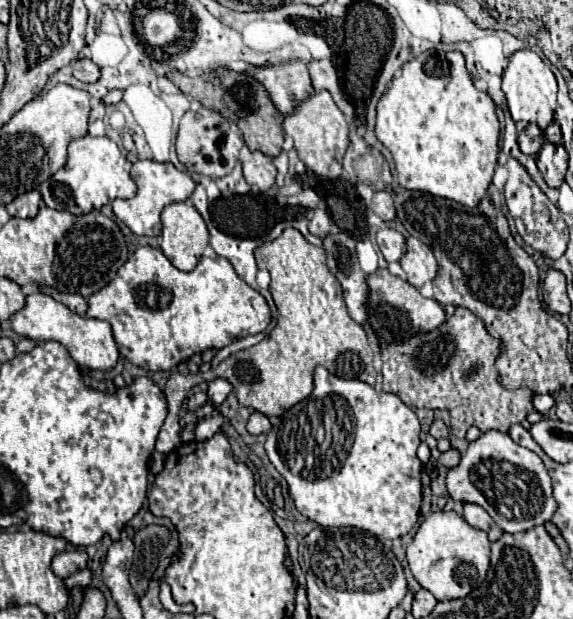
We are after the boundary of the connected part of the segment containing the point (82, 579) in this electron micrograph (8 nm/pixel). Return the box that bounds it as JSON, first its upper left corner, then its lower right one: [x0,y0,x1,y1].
[65,570,91,590]

